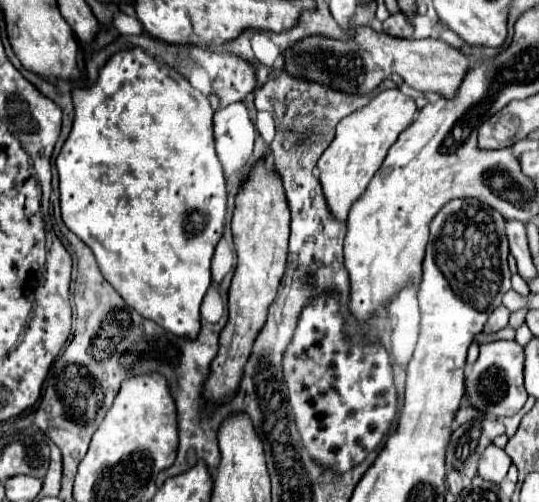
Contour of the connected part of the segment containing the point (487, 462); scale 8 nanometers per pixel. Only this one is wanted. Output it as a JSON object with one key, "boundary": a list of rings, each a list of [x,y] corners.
{"boundary":[[[490,444],[490,446],[484,450],[482,458],[480,458],[478,476],[482,476],[484,480],[490,480],[490,482],[494,482],[494,484],[500,484],[500,482],[504,480],[506,472],[508,472],[510,464],[512,464],[510,456],[508,456],[504,450],[500,450],[500,448],[496,448],[494,444]]]}

